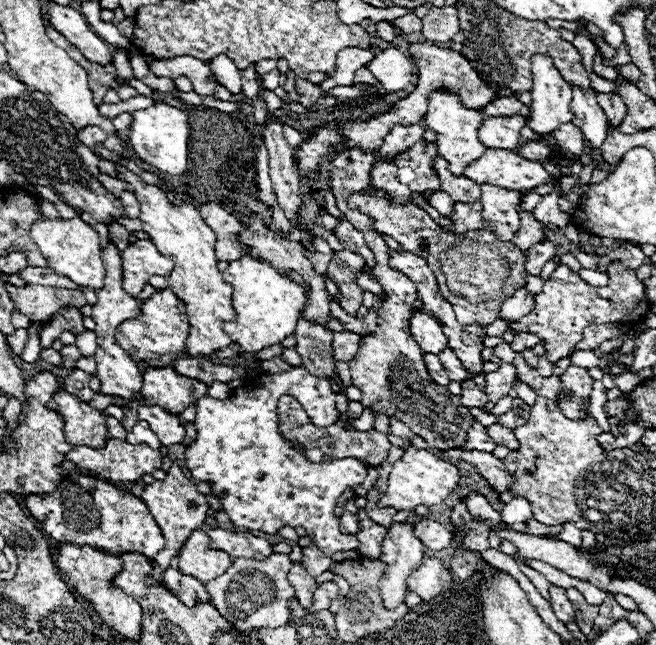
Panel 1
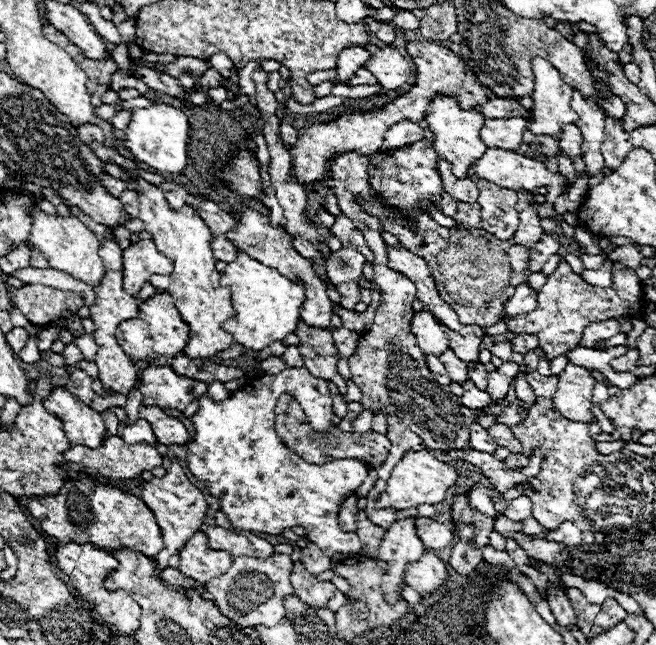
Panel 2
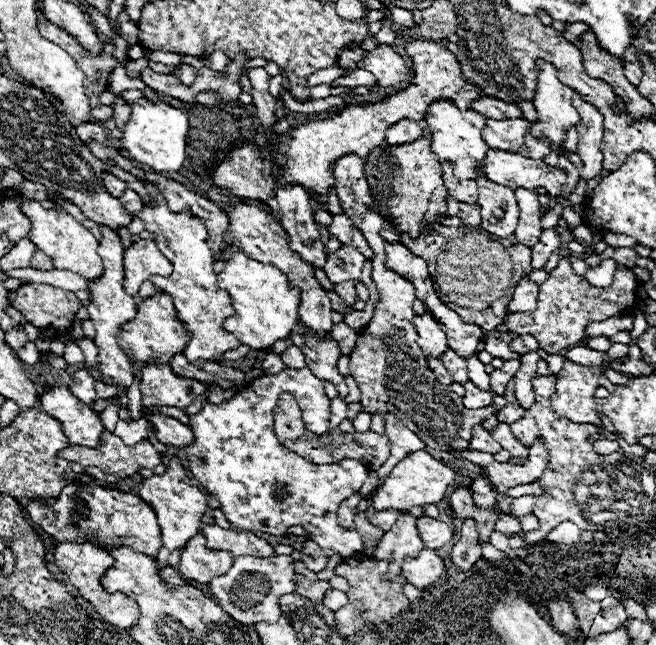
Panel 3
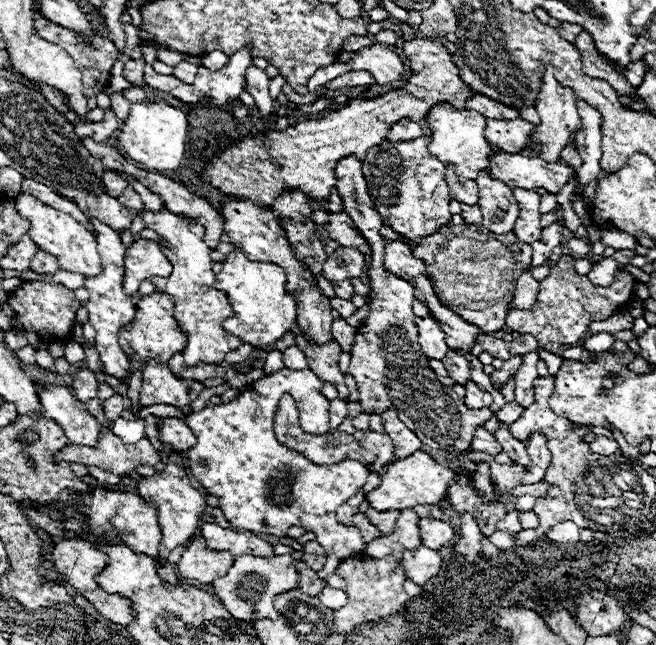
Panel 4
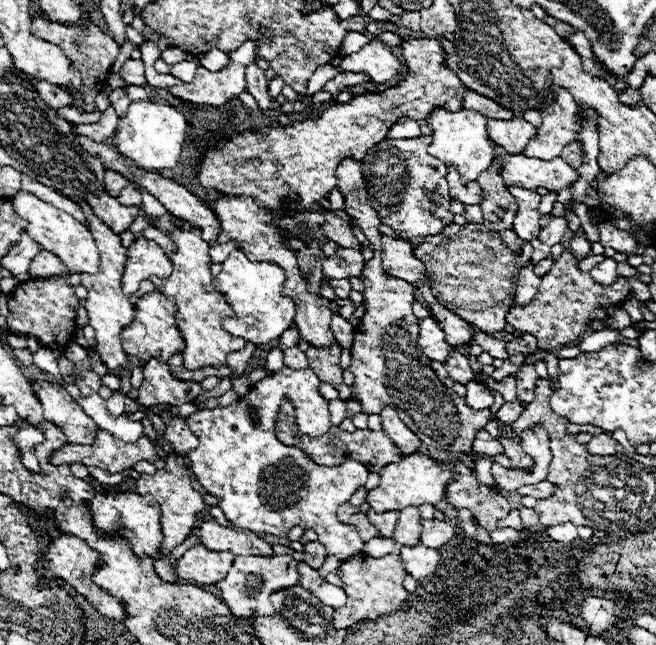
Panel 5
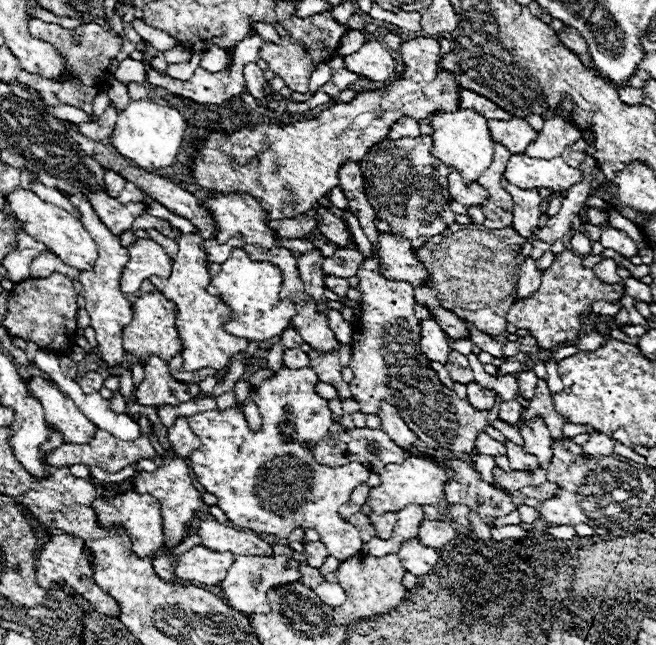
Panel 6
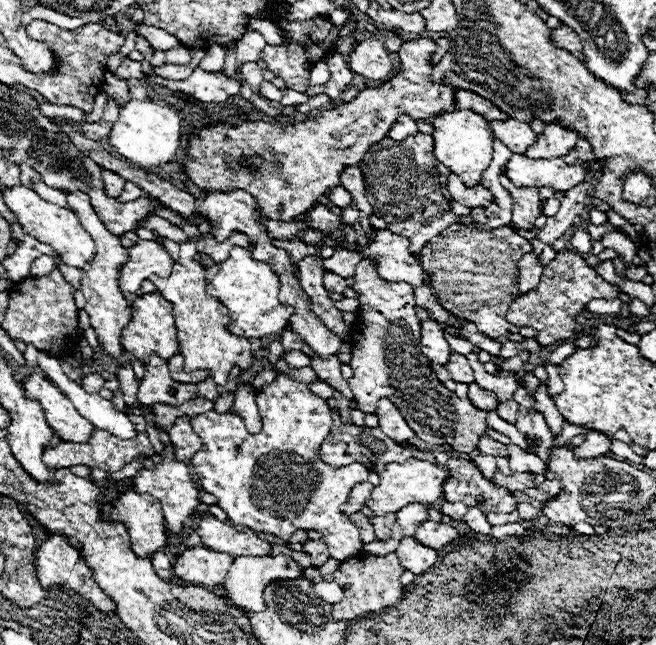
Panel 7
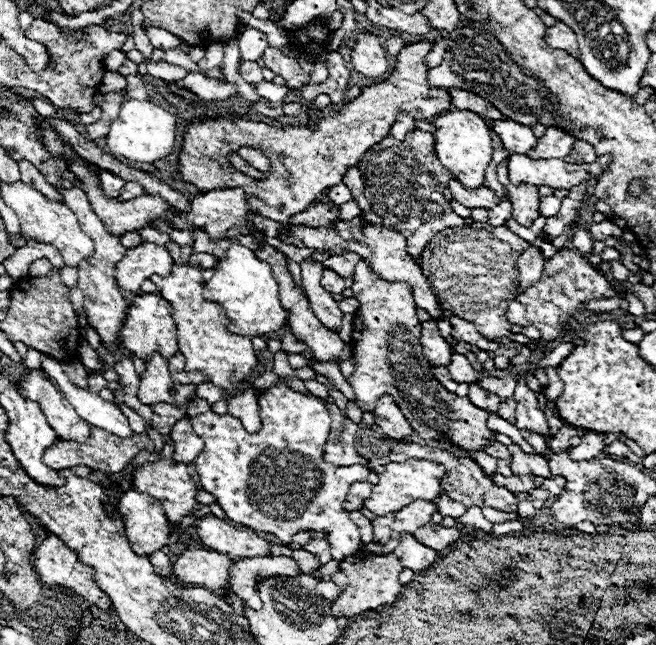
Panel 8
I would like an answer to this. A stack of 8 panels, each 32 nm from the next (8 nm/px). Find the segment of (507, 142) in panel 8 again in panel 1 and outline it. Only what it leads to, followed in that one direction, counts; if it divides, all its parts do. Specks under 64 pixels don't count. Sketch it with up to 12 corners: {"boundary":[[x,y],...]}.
{"boundary":[[522,116],[486,118],[480,142],[486,148],[520,148]]}

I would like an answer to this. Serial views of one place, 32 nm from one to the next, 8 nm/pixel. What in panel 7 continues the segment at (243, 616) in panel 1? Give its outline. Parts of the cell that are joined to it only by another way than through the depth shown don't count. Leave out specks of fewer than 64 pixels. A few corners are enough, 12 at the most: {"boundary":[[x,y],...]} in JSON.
{"boundary":[[240,556],[224,588],[232,604],[262,612],[264,586],[298,578],[290,556]]}

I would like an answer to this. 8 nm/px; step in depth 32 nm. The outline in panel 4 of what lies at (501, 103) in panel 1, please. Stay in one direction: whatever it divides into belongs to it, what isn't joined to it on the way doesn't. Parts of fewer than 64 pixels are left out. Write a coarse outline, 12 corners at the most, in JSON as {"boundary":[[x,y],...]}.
{"boundary":[[474,94],[466,108],[484,118],[514,120],[518,112],[504,104]]}

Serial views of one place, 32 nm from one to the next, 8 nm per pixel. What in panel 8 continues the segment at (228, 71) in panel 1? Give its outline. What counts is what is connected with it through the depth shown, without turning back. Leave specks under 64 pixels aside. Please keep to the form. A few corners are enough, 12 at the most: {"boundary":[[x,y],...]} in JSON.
{"boundary":[[210,44],[198,62],[202,70],[220,66],[224,52],[222,44]]}

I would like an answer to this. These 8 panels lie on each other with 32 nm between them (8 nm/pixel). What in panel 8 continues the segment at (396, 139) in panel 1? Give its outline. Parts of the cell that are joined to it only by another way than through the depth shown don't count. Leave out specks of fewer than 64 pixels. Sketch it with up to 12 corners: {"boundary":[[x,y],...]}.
{"boundary":[[408,112],[396,114],[390,134],[402,140],[412,128]]}

